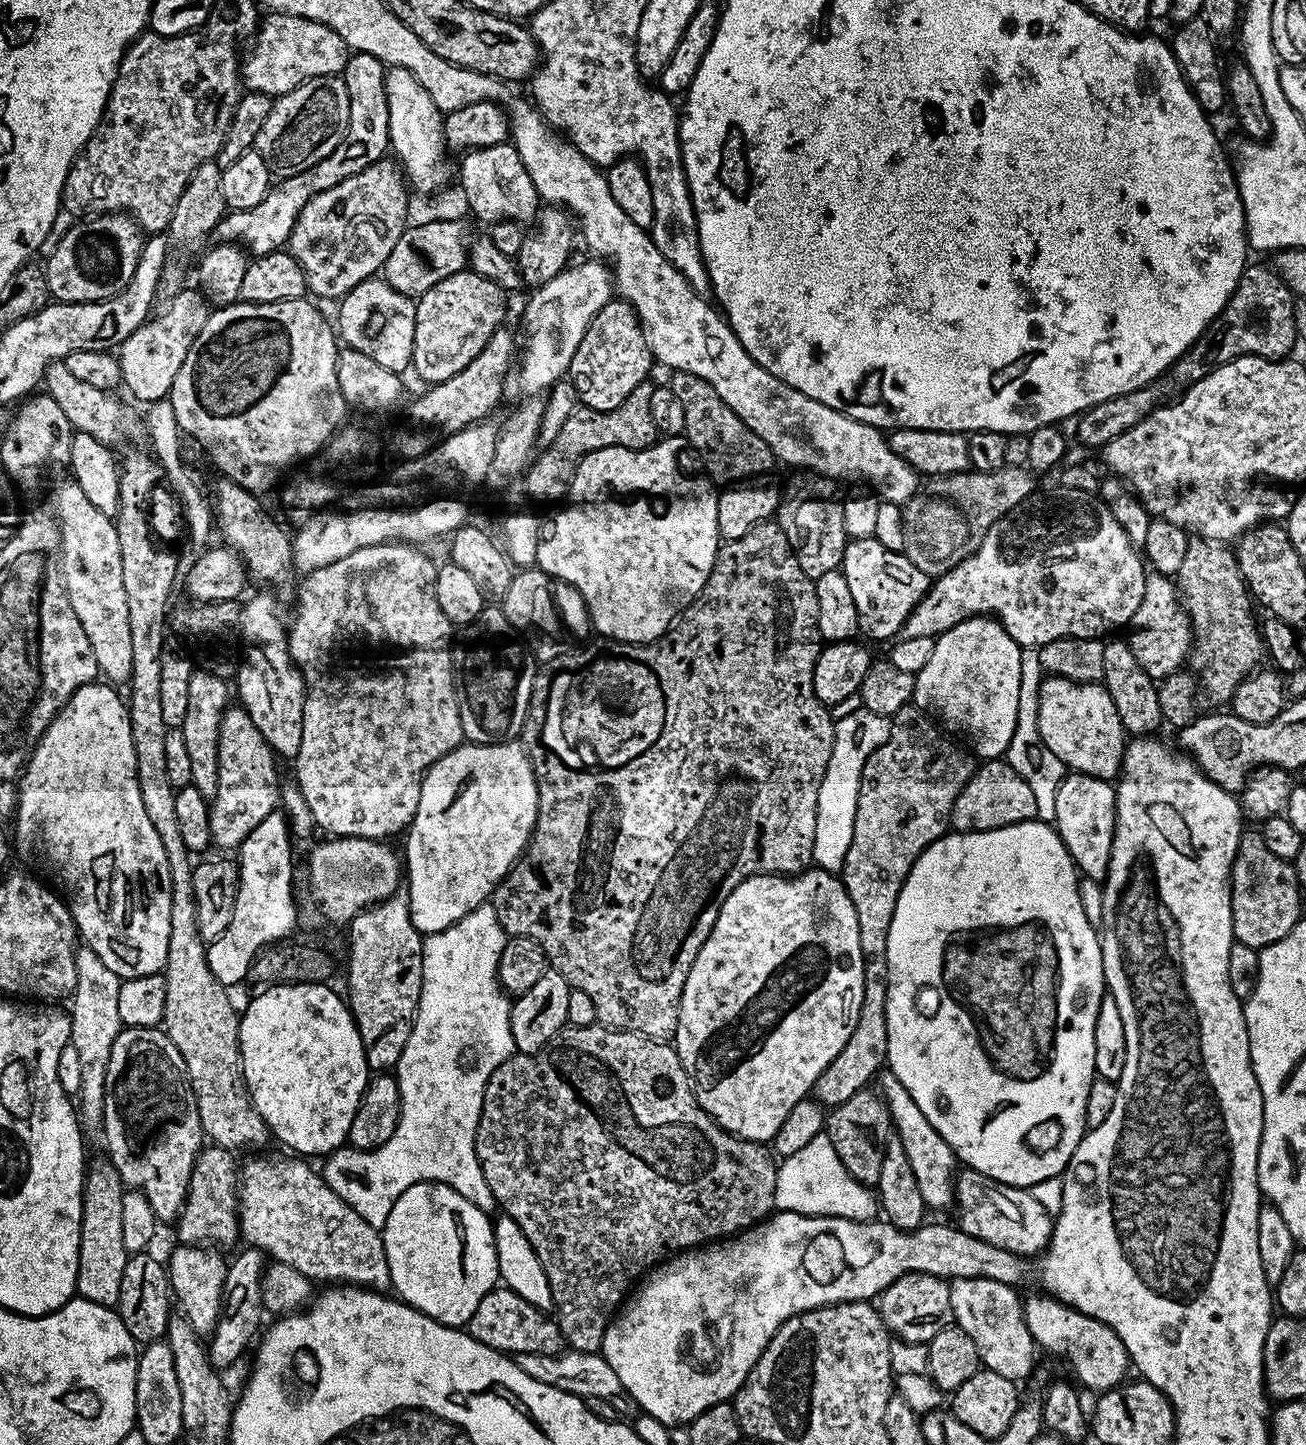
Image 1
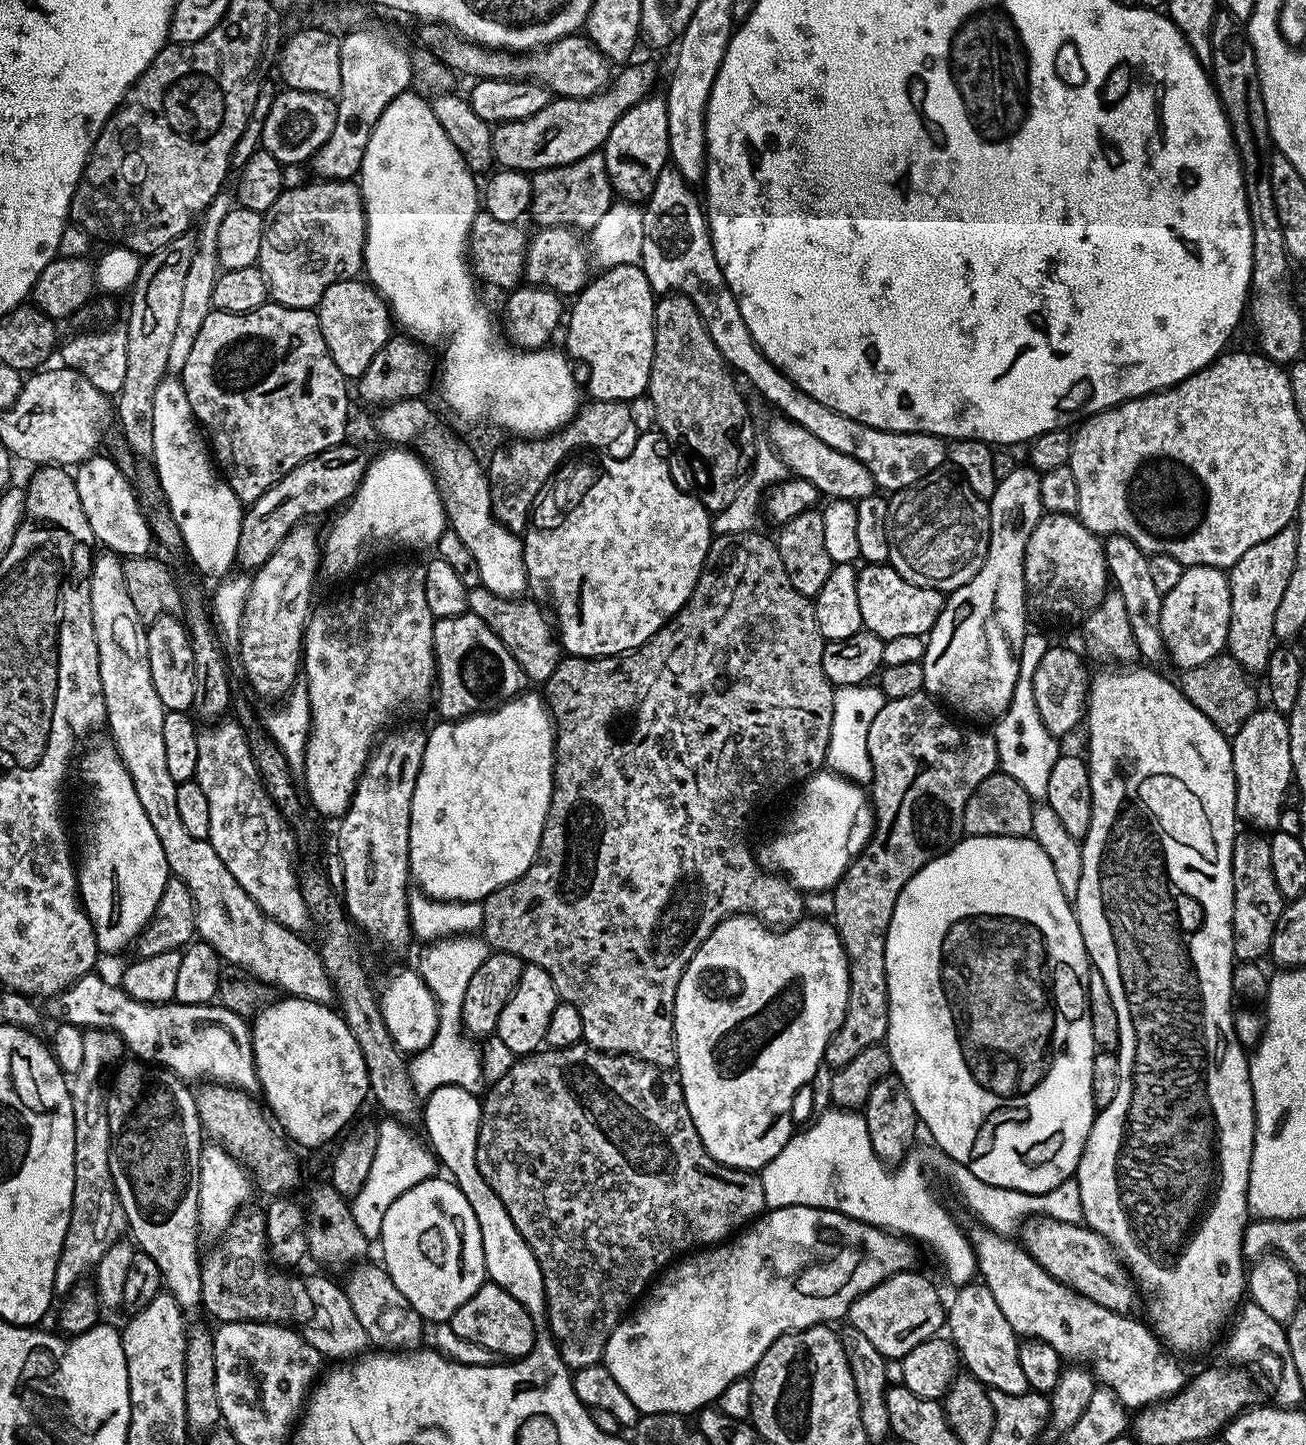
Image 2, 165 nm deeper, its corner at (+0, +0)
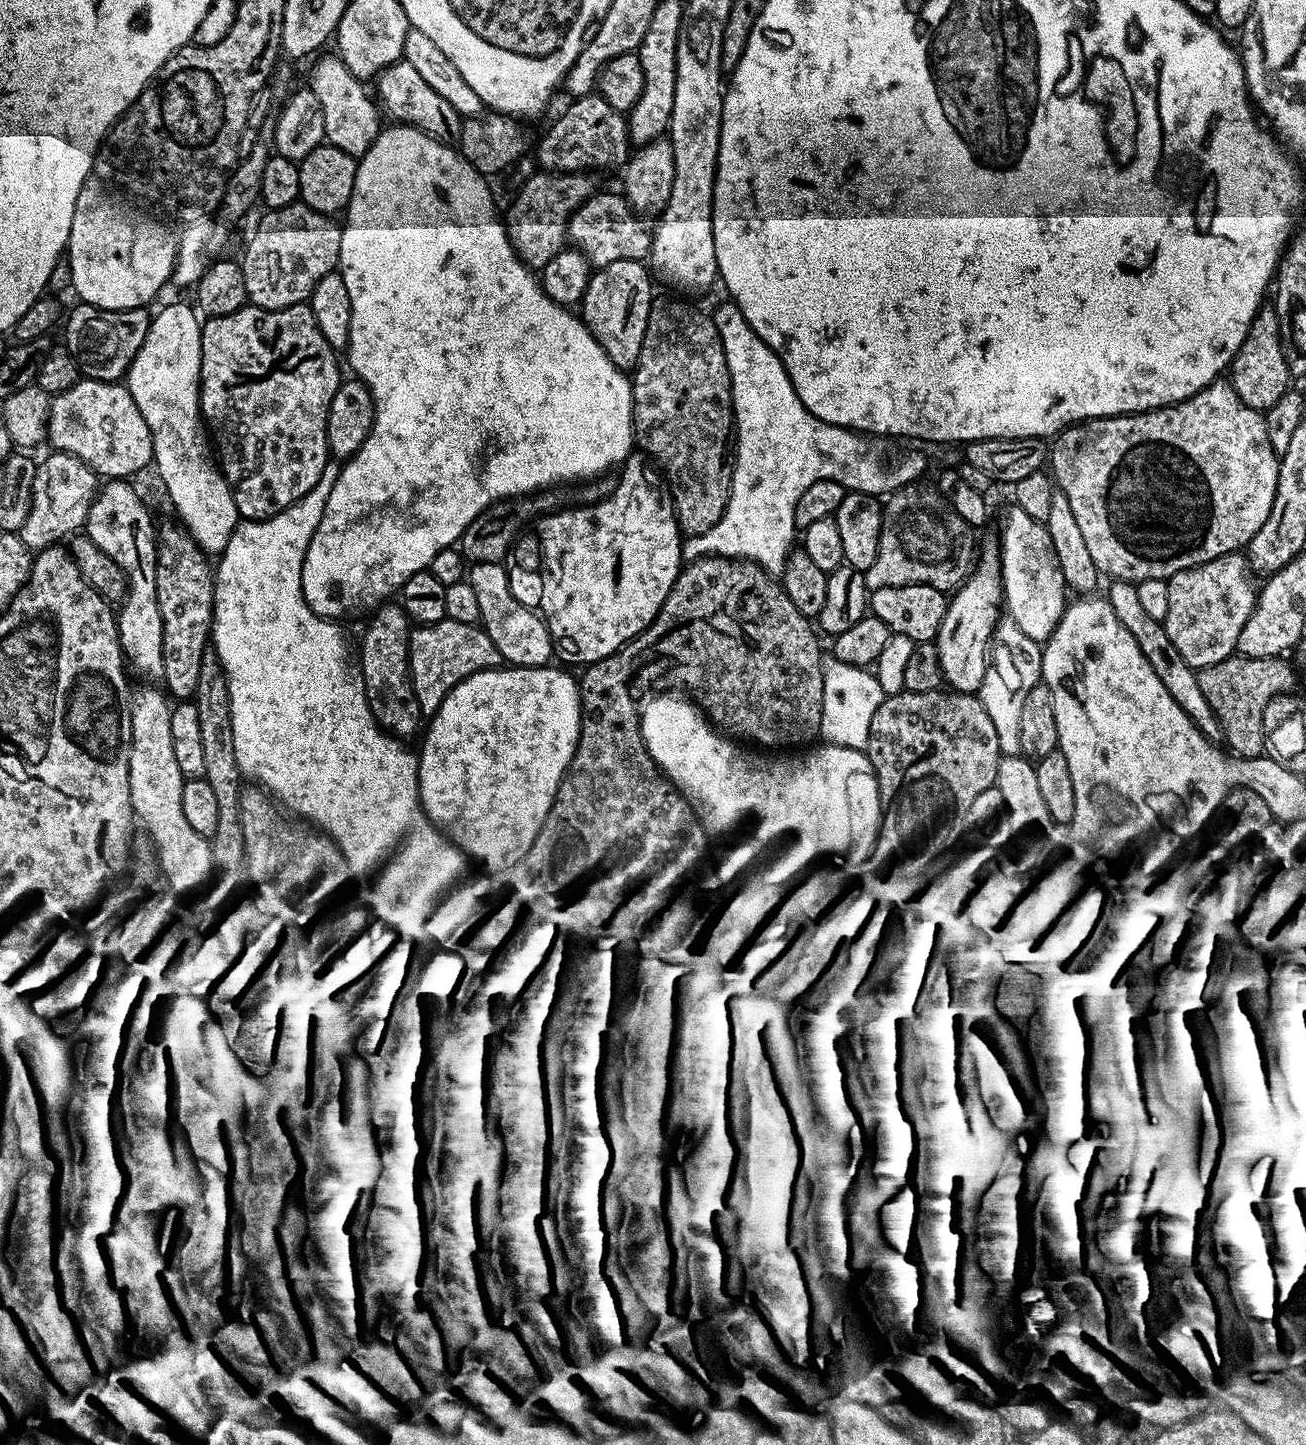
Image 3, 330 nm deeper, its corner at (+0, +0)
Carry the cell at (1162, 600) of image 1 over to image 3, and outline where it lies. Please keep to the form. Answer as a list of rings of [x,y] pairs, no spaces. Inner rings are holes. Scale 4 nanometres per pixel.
[[[1240,552],[1168,577],[1170,606],[1162,623],[1174,650],[1186,658],[1189,666],[1197,670],[1214,666],[1236,652],[1238,634],[1242,634],[1242,626],[1246,626],[1256,606],[1258,588],[1252,585],[1252,579],[1250,565]]]

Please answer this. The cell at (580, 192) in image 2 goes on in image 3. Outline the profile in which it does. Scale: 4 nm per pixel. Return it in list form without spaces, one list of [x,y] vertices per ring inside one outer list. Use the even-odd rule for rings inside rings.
[[[599,94],[581,96],[571,103],[541,138],[536,148],[536,160],[540,163],[537,165],[545,172],[587,173],[592,167],[619,169],[630,155],[625,113],[614,110],[614,106]]]

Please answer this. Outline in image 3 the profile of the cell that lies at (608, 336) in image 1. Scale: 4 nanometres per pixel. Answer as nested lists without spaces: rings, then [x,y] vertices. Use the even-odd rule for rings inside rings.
[[[639,260],[610,262],[610,266],[595,269],[588,280],[582,301],[583,322],[594,339],[600,343],[610,362],[614,362],[618,369],[635,369],[638,362],[650,306],[654,299],[652,284],[654,285],[654,280],[649,269]]]

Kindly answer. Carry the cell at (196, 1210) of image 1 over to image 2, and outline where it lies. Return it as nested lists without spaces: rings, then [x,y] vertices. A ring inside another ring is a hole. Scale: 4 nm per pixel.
[[[253,1206],[245,1207],[243,1210],[237,1212],[236,1216],[232,1219],[232,1224],[224,1232],[223,1236],[215,1241],[216,1244],[208,1253],[203,1253],[200,1262],[200,1277],[202,1278],[202,1308],[205,1313],[209,1312],[210,1315],[216,1319],[220,1324],[233,1324],[234,1322],[254,1322],[259,1320],[261,1322],[288,1322],[292,1316],[292,1292],[294,1296],[294,1288],[288,1285],[288,1280],[283,1276],[279,1267],[273,1266],[270,1263],[268,1254],[268,1235],[266,1234],[266,1222],[264,1221],[264,1208],[252,1208]]]

